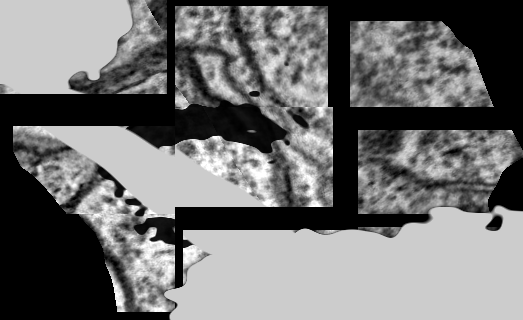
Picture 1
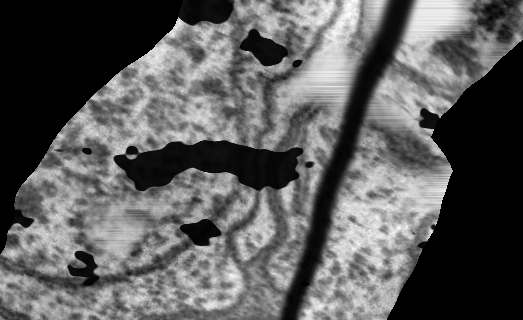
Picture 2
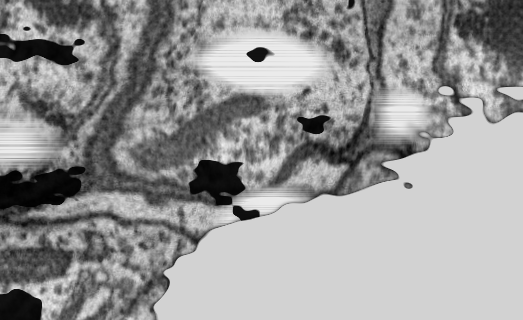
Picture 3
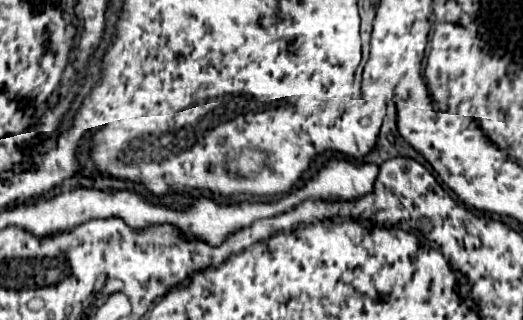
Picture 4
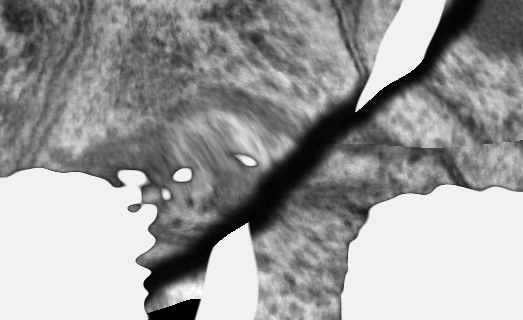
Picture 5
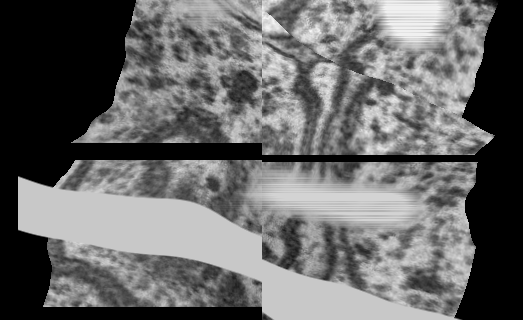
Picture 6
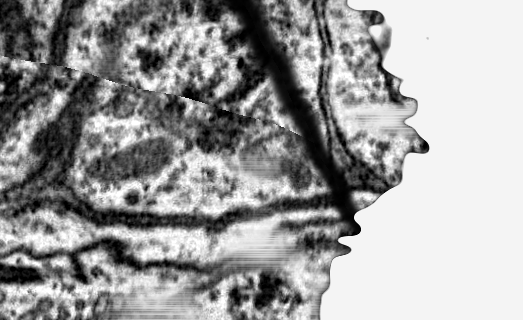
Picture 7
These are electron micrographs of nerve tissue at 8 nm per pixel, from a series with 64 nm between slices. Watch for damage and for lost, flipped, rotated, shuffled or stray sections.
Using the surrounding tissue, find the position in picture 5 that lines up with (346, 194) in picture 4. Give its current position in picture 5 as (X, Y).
(330, 171)

